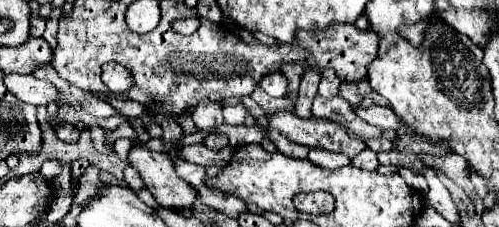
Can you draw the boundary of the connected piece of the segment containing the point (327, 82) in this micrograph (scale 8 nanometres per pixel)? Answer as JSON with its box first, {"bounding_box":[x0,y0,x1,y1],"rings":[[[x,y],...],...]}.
{"bounding_box":[319,70,341,98],"rings":[[[325,70],[325,72],[321,74],[319,94],[321,94],[323,98],[339,96],[339,86],[341,86],[341,80],[339,80],[339,76],[337,76],[333,70]]]}

